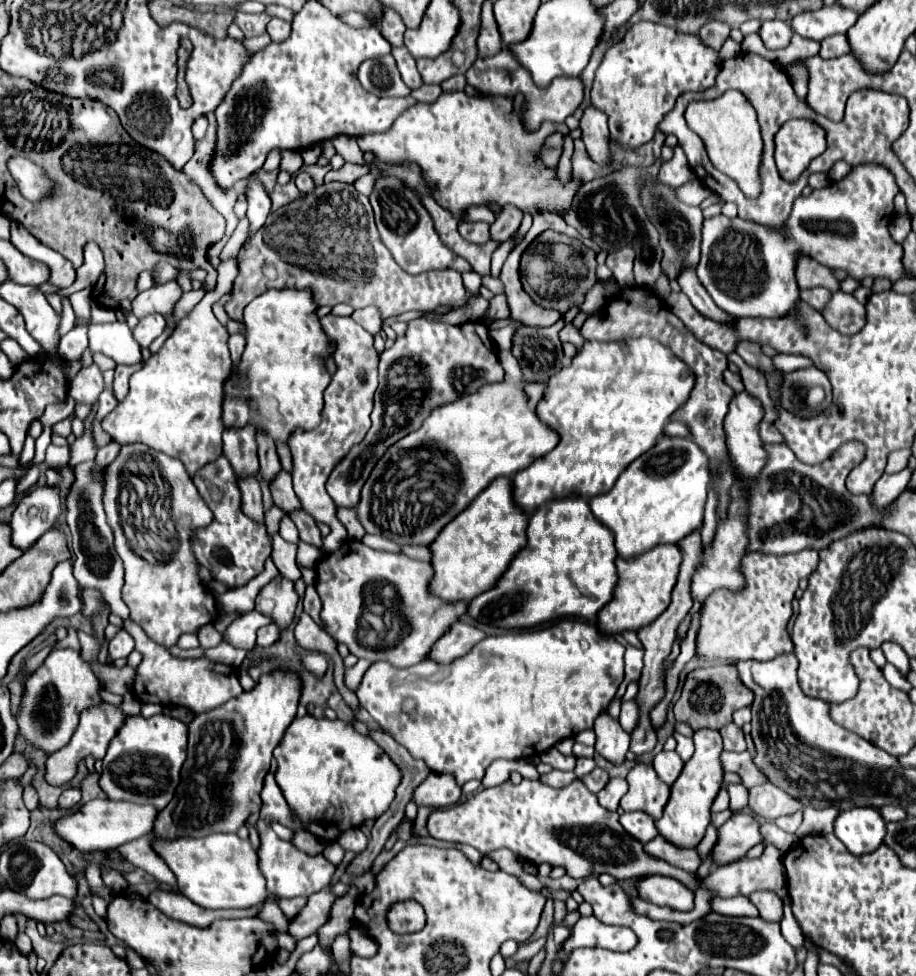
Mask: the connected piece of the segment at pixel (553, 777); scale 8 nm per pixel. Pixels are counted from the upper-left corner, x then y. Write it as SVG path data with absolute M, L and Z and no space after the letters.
M552 770L548 774L540 776L540 781L549 786L559 786L559 788L571 784L571 780L575 780L575 774L573 772L566 772L560 770Z

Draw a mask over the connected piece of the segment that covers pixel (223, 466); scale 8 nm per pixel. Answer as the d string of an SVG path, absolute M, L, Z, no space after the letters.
M219 456L219 468L217 464L203 466L195 474L195 482L199 494L205 498L215 518L207 528L199 530L191 540L193 552L199 558L199 562L211 570L211 576L215 580L227 584L229 588L245 586L251 578L263 572L265 560L271 556L271 542L267 538L265 526L259 526L257 522L243 516L237 478L225 456Z

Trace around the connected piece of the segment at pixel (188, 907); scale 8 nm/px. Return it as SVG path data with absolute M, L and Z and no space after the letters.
M155 888L149 894L149 900L159 908L163 914L189 922L193 926L209 926L213 920L219 918L243 918L257 916L257 912L263 908L265 902L261 902L255 908L227 909L227 910L201 910L197 904L191 900L183 898L179 892L167 892L161 888Z

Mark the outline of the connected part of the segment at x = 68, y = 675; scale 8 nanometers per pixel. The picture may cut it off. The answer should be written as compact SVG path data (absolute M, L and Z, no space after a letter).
M53 648L41 668L37 668L37 672L25 682L25 694L17 712L19 736L33 748L43 750L45 754L57 752L59 748L69 744L79 724L79 714L103 702L99 696L99 688L101 686L97 682L97 676L93 674L91 666L85 664L77 650Z

